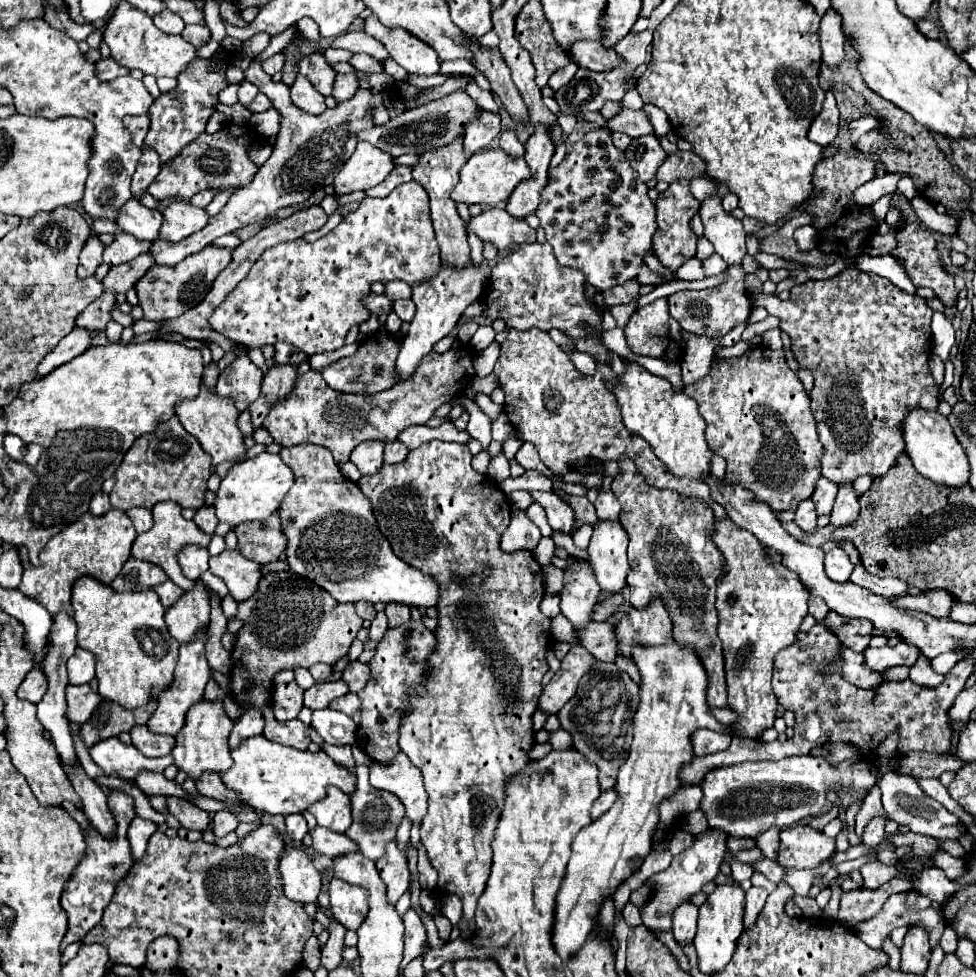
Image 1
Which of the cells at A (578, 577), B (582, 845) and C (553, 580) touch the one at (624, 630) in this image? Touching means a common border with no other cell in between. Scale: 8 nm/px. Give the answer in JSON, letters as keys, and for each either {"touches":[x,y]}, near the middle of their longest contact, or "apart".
{"A":"apart","B":{"touches":[646,646]},"C":"apart"}

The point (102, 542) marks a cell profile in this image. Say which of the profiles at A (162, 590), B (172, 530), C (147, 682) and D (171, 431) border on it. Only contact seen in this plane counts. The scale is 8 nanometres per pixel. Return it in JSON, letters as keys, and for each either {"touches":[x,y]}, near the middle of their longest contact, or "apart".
{"A":"apart","B":{"touches":[131,544]},"C":{"touches":[75,581]},"D":{"touches":[118,509]}}

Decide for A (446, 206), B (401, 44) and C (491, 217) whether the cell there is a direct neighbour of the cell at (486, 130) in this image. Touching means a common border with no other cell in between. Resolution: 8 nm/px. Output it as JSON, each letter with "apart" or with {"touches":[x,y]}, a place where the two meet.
{"A":{"touches":[462,148]},"B":"apart","C":"apart"}

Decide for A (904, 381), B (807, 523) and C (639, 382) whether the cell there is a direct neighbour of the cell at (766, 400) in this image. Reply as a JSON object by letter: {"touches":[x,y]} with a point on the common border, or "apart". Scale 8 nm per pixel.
{"A":{"touches":[817,433]},"B":{"touches":[802,502]},"C":{"touches":[702,418]}}

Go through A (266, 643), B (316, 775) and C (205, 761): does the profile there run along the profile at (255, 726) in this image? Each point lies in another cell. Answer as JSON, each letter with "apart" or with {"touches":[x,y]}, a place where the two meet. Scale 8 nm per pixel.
{"A":{"touches":[262,714]},"B":{"touches":[246,738]},"C":{"touches":[229,736]}}

